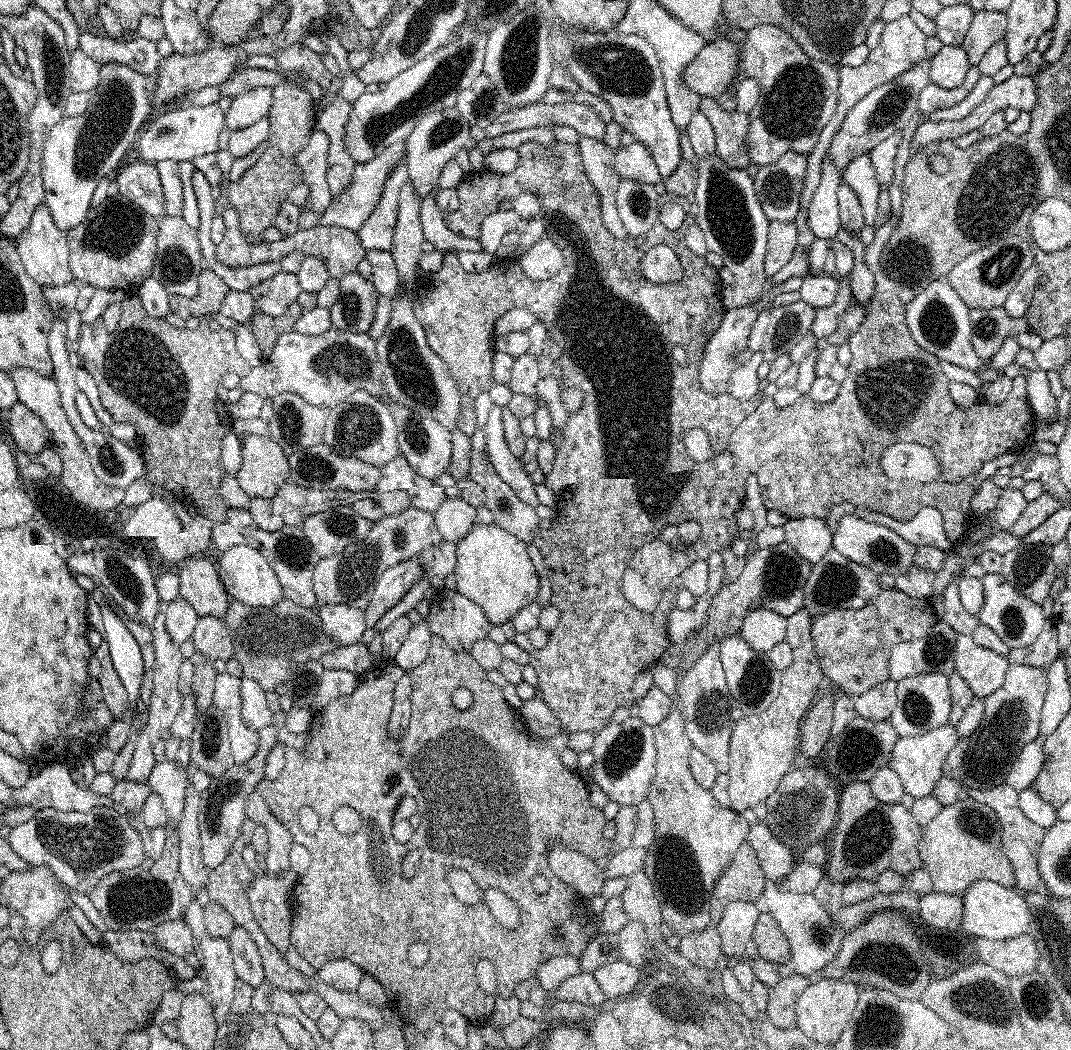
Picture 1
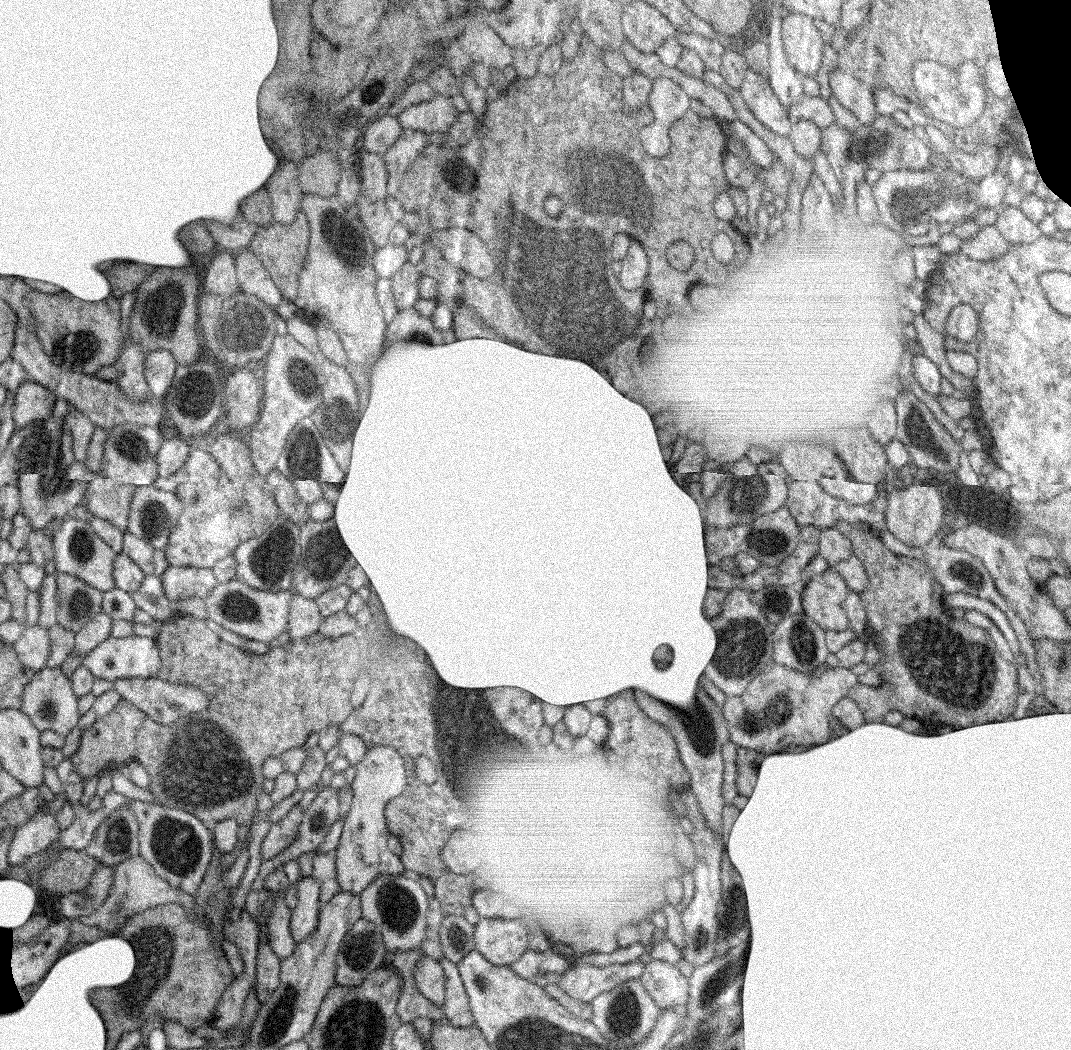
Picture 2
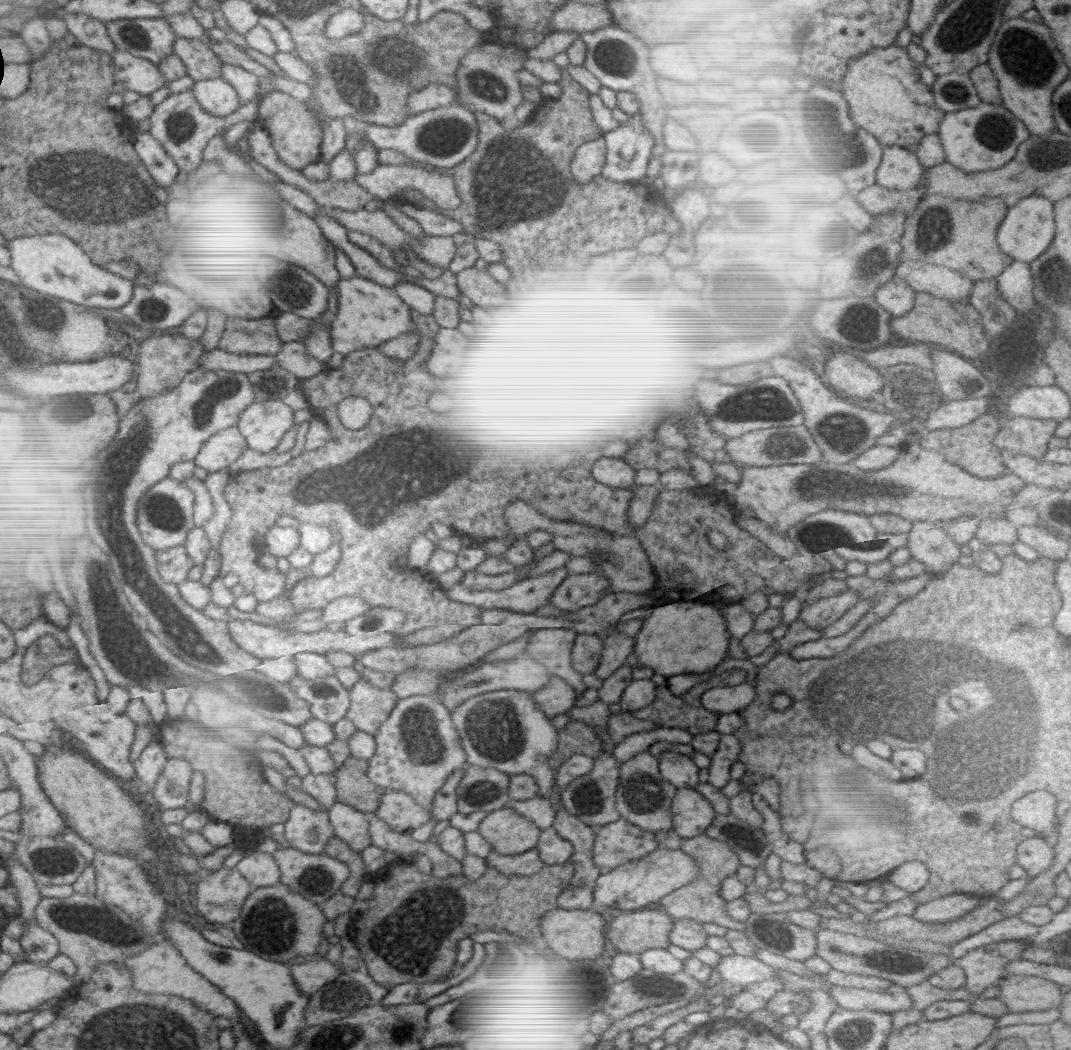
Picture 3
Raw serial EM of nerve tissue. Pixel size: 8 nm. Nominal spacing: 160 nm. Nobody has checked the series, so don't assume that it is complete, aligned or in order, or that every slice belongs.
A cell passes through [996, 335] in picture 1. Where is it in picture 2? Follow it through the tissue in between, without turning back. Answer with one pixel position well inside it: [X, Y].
[116, 840]

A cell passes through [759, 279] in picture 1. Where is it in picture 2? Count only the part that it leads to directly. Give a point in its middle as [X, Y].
[398, 906]

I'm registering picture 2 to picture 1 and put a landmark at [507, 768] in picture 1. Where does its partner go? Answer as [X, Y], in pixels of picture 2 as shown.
[531, 329]

